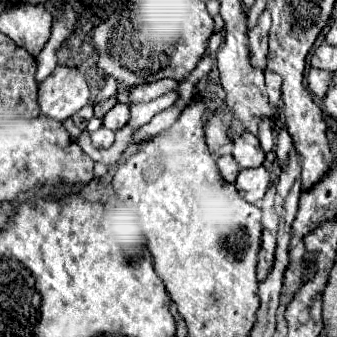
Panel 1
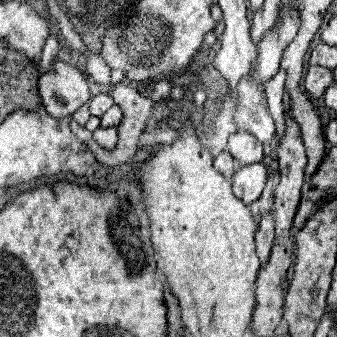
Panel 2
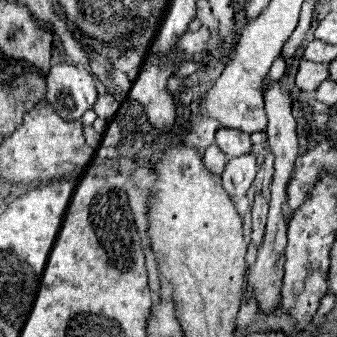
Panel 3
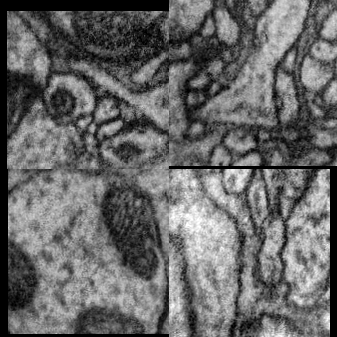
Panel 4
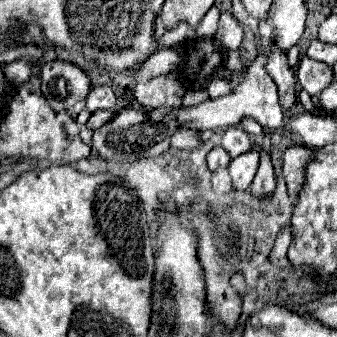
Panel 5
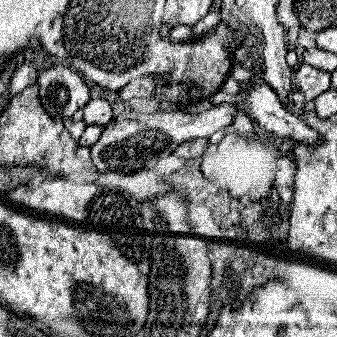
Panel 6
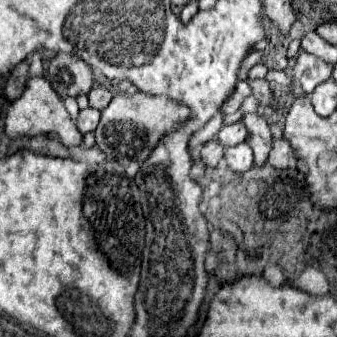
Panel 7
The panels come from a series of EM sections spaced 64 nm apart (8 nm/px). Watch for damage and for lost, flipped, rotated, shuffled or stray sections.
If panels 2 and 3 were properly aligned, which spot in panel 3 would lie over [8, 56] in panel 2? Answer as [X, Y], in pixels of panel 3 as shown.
[13, 58]

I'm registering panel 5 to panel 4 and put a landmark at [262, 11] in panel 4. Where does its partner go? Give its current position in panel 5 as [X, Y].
[262, 14]

